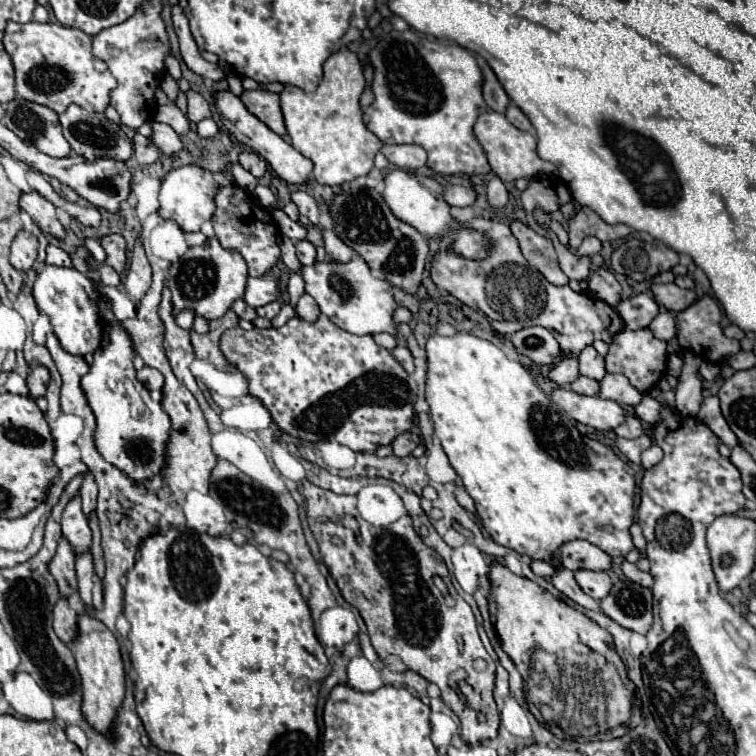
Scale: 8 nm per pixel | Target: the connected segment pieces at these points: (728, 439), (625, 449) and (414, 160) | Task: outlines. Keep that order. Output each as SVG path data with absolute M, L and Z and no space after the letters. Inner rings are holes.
M709 396L703 400L701 410L699 410L699 420L703 420L703 424L707 424L707 428L711 428L711 432L715 432L715 436L729 448L735 448L737 436L731 432L731 428L727 426L721 408L719 408L719 398L717 396Z
M647 434L639 436L639 438L633 438L633 440L627 440L627 438L617 438L617 448L619 452L633 464L641 464L641 452L647 450L651 446L651 438Z
M385 144L381 152L391 164L403 170L417 170L427 162L427 152L415 144L397 144L397 146Z

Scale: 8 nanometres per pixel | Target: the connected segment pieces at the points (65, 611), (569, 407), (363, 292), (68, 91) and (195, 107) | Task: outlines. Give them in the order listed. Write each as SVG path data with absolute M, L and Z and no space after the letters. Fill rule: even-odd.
M59 598L53 610L53 630L65 642L71 644L77 634L77 614L69 606L67 598Z
M555 388L551 398L571 420L577 420L585 426L593 426L601 432L613 430L625 420L625 410L613 400L603 400L599 396L583 396L569 388Z
M357 252L347 264L327 260L303 266L301 276L305 280L305 292L317 300L321 314L325 314L335 326L357 336L379 334L379 332L387 332L391 336L399 334L397 322L393 320L397 304L393 298L391 284L387 284L387 280L375 278L367 262Z
M13 20L7 22L3 34L3 48L11 56L15 68L17 98L43 104L57 114L63 114L69 104L93 112L103 112L107 108L109 92L115 88L117 80L111 76L107 64L91 52L91 36L61 24L19 24Z
M189 90L189 92L187 92L187 104L189 104L187 118L189 118L191 122L201 122L201 120L205 120L205 118L211 118L211 106L207 104L207 100L205 100L201 94Z

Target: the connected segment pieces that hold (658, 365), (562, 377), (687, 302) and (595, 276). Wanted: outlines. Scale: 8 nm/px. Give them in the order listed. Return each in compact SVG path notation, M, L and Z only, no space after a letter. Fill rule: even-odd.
M649 328L643 330L623 330L619 332L613 342L611 348L605 356L605 364L607 364L607 372L615 372L615 374L623 374L631 380L631 384L635 388L639 388L641 392L647 392L649 386L653 388L653 384L659 382L659 378L665 372L667 366L667 342L657 340ZM649 370L651 370L651 384L649 384Z
M563 358L559 360L551 372L549 372L549 378L553 382L557 382L559 386L567 386L571 384L573 380L579 378L579 364L577 364L577 358Z
M655 284L653 294L667 310L673 310L673 312L683 312L697 300L697 294L693 290L683 290L675 284Z
M599 268L597 272L591 274L589 288L595 298L607 302L609 306L617 306L621 302L621 286L619 286L617 278L605 268Z

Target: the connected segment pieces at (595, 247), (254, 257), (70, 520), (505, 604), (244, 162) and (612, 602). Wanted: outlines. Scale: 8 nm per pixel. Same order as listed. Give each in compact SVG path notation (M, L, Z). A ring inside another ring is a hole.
M587 236L587 238L583 238L583 242L581 242L581 246L579 246L579 254L583 256L583 254L597 254L601 250L601 242L595 238L595 236Z
M235 184L233 188L221 188L215 198L215 204L217 204L217 210L213 216L213 228L215 228L215 236L219 238L219 242L225 248L235 250L245 258L249 266L249 276L263 276L265 272L269 272L281 256L279 232L273 224L271 214L267 214L267 210L259 206L249 192L245 192L243 188Z
M79 496L71 498L63 510L63 536L69 540L75 554L87 552L91 546L91 528L87 526L87 518L81 510Z
M499 562L491 564L489 582L491 582L489 602L495 604L495 630L499 634L501 648L511 654L511 658L517 664L517 670L523 674L523 678L527 678L530 658L537 646L550 646L550 652L555 652L555 650L571 646L573 642L579 642L579 644L585 644L591 650L603 654L617 668L625 686L631 692L635 691L635 686L627 678L623 660L617 656L617 652L613 648L613 636L609 632L605 632L601 626L597 626L593 620L589 620L587 616L583 616L583 613L570 607L563 600L557 600L553 594L543 590L529 578L513 574L509 568L505 568ZM533 632L535 632L535 640L533 640Z
M241 152L239 154L239 164L245 170L249 170L255 178L261 178L267 172L267 162L259 154L255 154L255 152Z
M631 580L613 584L609 596L601 600L601 610L619 626L639 634L647 634L653 624L651 590Z

